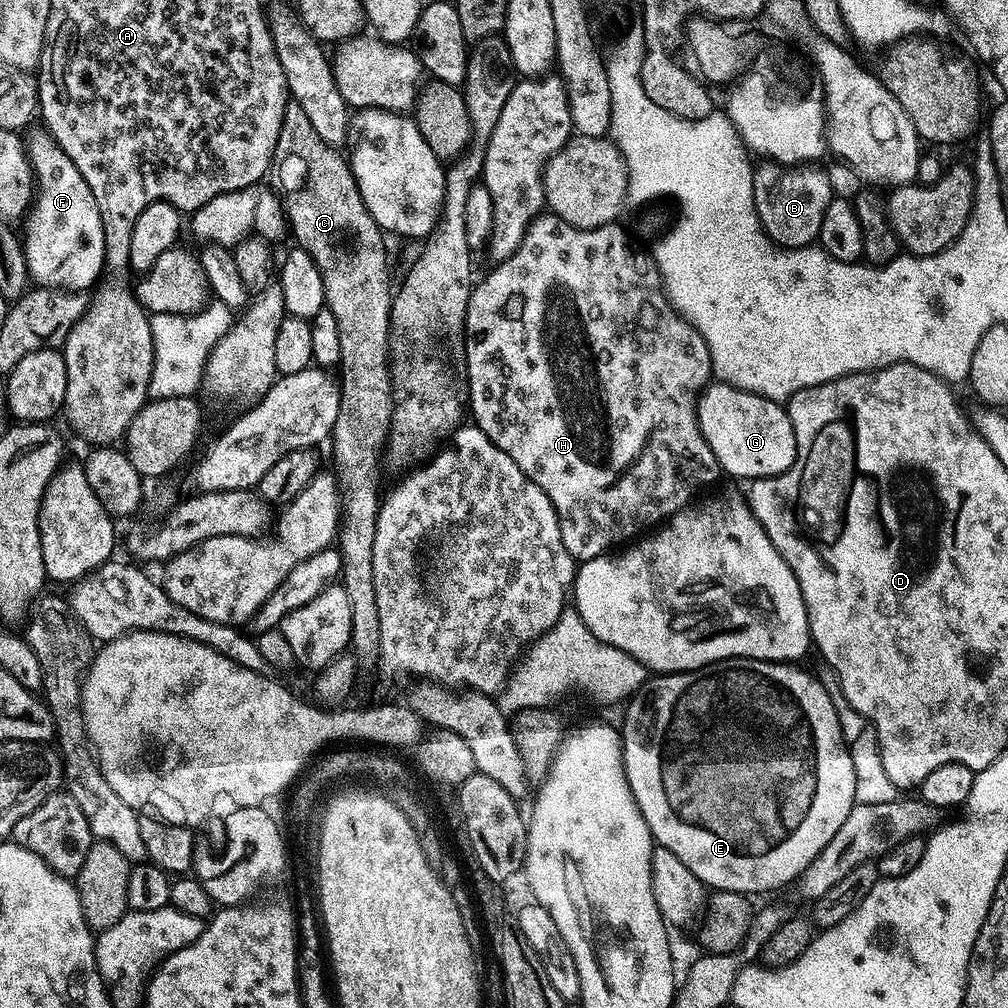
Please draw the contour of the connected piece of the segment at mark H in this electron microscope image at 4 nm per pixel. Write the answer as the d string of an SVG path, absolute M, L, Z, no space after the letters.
M537 215L530 220L517 249L504 261L497 263L480 285L477 283L471 289L465 312L464 346L470 416L476 419L473 420L475 427L484 431L490 442L516 462L526 478L536 483L545 492L546 498L550 498L556 517L560 520L562 542L576 562L605 555L611 544L623 545L667 521L673 512L685 507L693 499L692 488L715 482L718 469L718 461L708 444L705 429L698 416L696 420L696 392L702 391L708 379L711 381L714 376L710 350L702 337L675 312L659 312L648 301L648 288L640 277L636 252L627 234L618 225L613 222L597 228L575 228L558 216Z

